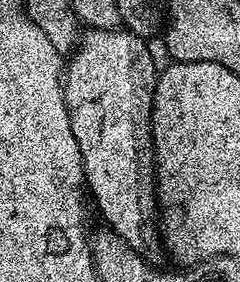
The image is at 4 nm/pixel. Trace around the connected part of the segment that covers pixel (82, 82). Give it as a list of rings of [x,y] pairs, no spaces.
[[[88,28],[81,35],[80,43],[76,45],[75,52],[67,57],[66,67],[62,72],[62,89],[64,92],[64,101],[68,107],[68,117],[70,118],[70,130],[74,130],[74,138],[78,142],[78,150],[82,154],[84,163],[84,183],[87,191],[90,193],[90,200],[96,203],[96,208],[100,211],[100,216],[104,219],[103,223],[112,229],[130,250],[134,250],[149,264],[159,265],[160,259],[165,259],[166,249],[162,243],[162,233],[158,223],[158,201],[156,199],[156,152],[152,148],[152,103],[156,93],[156,67],[154,62],[150,62],[150,50],[145,37],[136,36],[133,32],[118,28]]]

